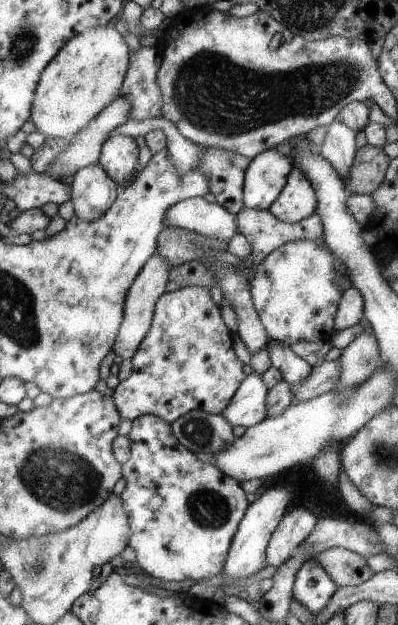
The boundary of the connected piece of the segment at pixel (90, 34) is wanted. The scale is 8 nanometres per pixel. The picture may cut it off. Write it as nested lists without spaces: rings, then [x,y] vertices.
[[[88,27],[84,33],[72,37],[54,57],[50,66],[46,67],[38,83],[31,120],[39,132],[45,137],[68,138],[86,129],[110,103],[114,103],[118,95],[121,95],[122,85],[130,69],[130,59],[132,59],[132,51],[126,39],[116,31],[115,27]]]

